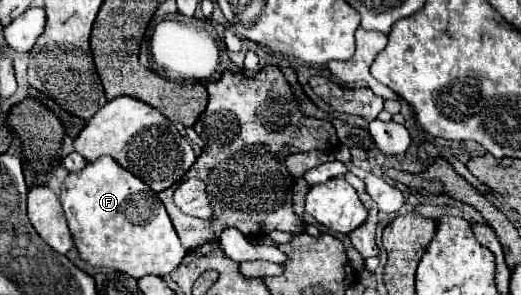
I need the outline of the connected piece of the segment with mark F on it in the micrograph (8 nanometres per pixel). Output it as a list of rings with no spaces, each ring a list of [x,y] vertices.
[[[101,156],[93,164],[87,164],[85,170],[69,174],[59,198],[79,256],[91,266],[113,268],[133,278],[145,274],[167,276],[185,258],[185,248],[159,196],[109,156]]]

